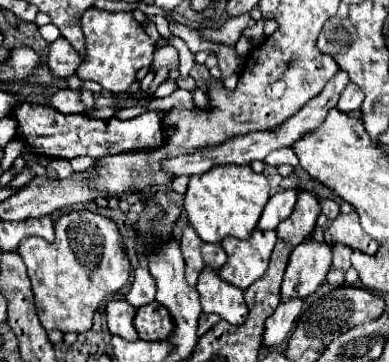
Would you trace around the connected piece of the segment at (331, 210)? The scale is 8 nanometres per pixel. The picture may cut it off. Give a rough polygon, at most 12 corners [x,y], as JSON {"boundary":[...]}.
{"boundary":[[322,199],[322,213],[332,221],[340,215],[340,205]]}

